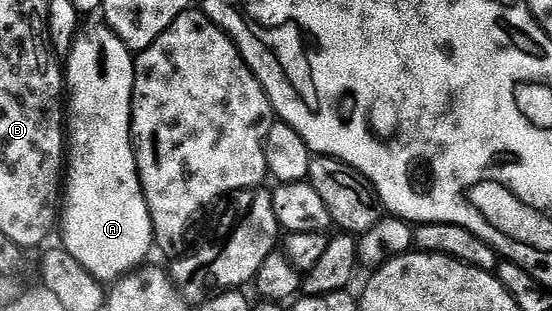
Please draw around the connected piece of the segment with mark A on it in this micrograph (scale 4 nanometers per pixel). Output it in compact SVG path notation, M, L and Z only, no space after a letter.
M109 25L81 26L80 32L74 39L74 45L70 49L70 55L64 65L64 81L68 86L68 168L64 173L64 216L60 221L60 233L62 229L61 244L74 258L84 266L97 281L114 283L126 276L127 273L139 268L147 260L150 249L155 248L154 228L148 211L148 203L142 194L142 180L138 174L138 159L134 156L134 139L132 136L132 110L134 107L134 57L132 50L112 32Z

